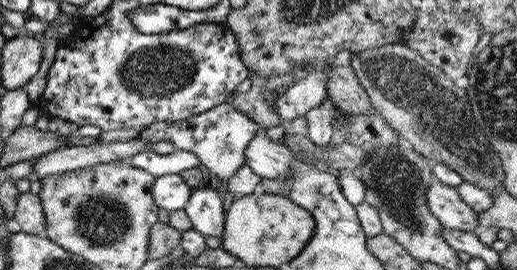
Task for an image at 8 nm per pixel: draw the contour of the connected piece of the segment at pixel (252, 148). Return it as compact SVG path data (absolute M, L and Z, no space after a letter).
M256 127L257 133L244 149L248 167L261 177L276 181L288 179L294 167L294 154L278 141L269 140L264 133L266 128Z

